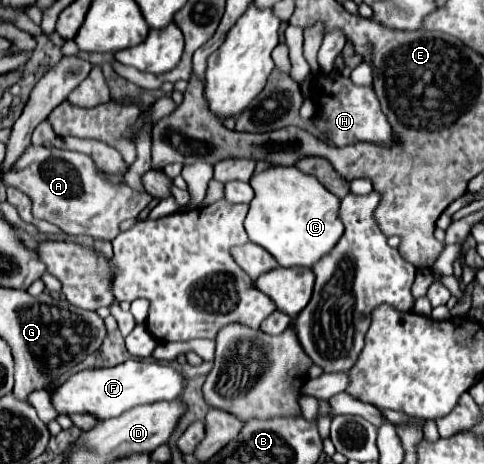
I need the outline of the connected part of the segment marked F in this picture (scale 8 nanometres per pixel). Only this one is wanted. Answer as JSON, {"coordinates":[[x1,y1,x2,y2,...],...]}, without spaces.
{"coordinates":[[126,360,124,364,118,364,114,368,76,372,66,384,62,384,52,392,52,404,58,410,58,414,88,412,98,420,108,420,142,404,178,400,182,398,184,388,186,388,186,376,168,364]]}

